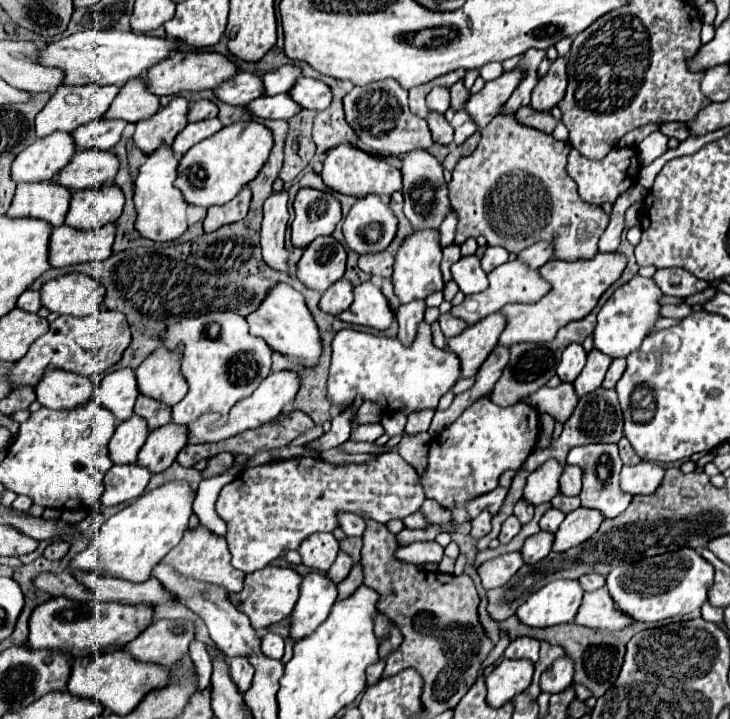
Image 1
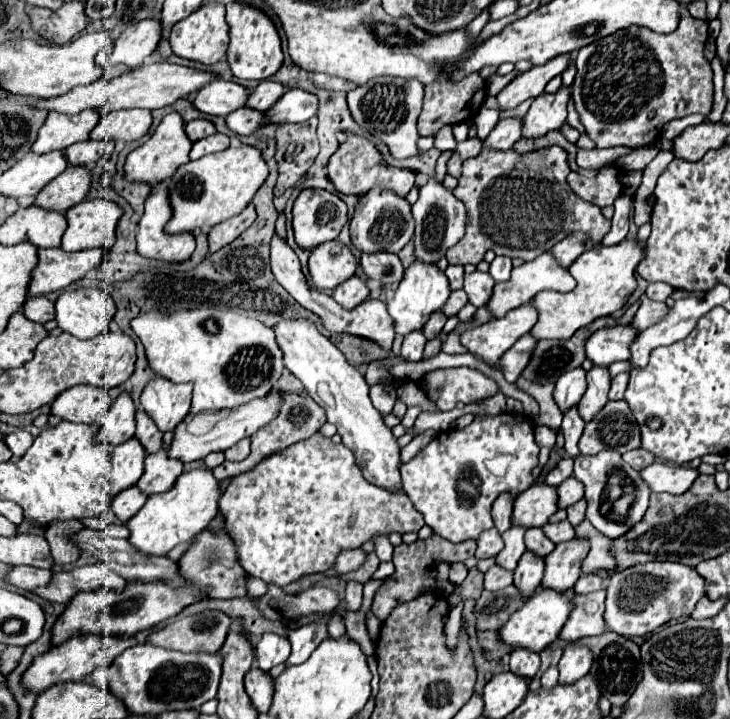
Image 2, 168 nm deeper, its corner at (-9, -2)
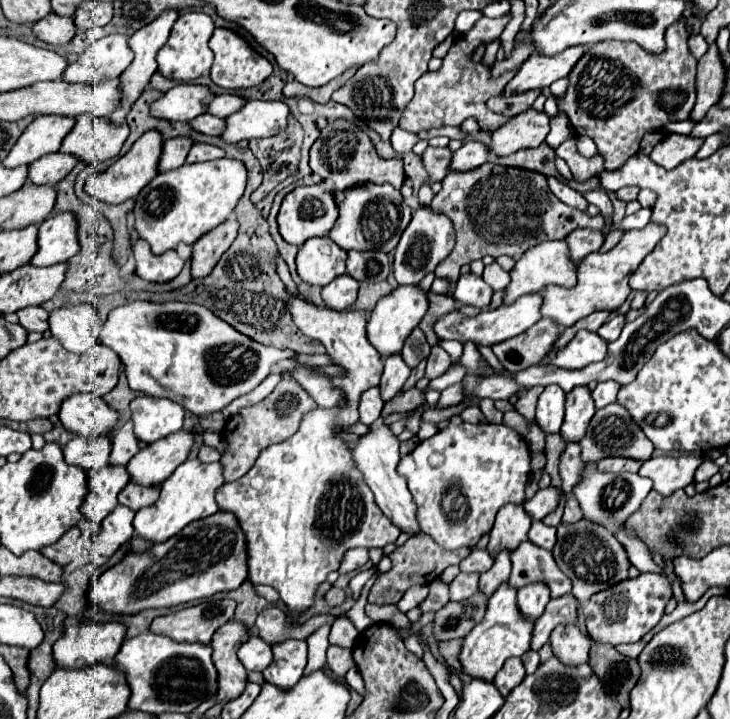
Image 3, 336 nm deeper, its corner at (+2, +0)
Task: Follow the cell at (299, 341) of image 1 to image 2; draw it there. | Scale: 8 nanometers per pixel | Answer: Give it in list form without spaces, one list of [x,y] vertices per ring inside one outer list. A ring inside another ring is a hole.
[[[309,318],[281,320],[273,326],[273,332],[283,350],[285,368],[303,382],[307,394],[327,412],[327,422],[337,426],[343,444],[355,454],[365,478],[383,488],[401,488],[399,444],[391,428],[385,426],[381,412],[371,404],[363,374],[345,360],[343,352]]]

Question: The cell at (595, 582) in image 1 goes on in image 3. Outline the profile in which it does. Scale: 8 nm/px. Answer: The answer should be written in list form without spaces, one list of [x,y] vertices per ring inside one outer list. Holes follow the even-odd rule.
[[[532,542],[520,544],[516,552],[510,556],[512,560],[512,574],[510,586],[520,590],[534,582],[544,582],[550,588],[550,598],[558,598],[570,592],[570,580],[560,572],[552,554],[544,548],[536,548]]]

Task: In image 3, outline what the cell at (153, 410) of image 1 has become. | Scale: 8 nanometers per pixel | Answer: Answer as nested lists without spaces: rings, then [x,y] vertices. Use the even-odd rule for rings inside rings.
[[[126,422],[116,430],[116,436],[112,436],[112,452],[108,458],[110,466],[126,466],[136,454],[138,454],[138,440],[132,432],[132,422]]]

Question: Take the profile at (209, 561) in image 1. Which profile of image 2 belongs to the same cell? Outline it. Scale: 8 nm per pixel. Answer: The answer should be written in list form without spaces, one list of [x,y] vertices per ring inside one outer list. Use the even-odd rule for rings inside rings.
[[[245,576],[245,584],[247,584],[247,596],[251,596],[251,598],[261,596],[259,592],[263,592],[263,594],[267,592],[267,584],[255,576]]]

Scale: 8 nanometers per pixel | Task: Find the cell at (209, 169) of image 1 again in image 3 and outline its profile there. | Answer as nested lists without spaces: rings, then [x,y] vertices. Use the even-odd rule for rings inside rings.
[[[220,158],[212,162],[184,164],[176,170],[158,174],[134,198],[134,228],[158,256],[166,250],[176,250],[180,242],[194,244],[230,216],[236,202],[244,194],[244,186],[246,168],[240,160]]]

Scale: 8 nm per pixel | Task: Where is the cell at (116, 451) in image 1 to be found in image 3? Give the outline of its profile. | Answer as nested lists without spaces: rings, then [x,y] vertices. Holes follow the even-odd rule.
[[[102,468],[88,474],[88,496],[82,504],[82,514],[90,522],[92,530],[102,528],[104,518],[118,506],[118,494],[128,484],[126,468]]]

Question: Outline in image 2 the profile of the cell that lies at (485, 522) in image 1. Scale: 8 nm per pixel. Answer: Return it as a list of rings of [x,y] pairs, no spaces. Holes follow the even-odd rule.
[[[489,528],[477,538],[477,552],[475,552],[477,558],[497,556],[501,550],[503,550],[503,540],[501,540],[501,534],[497,532],[497,528]]]

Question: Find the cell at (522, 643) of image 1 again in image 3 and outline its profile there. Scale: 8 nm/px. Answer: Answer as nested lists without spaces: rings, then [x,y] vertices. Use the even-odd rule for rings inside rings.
[[[508,658],[506,664],[504,664],[504,668],[496,674],[494,684],[496,684],[496,688],[498,688],[498,692],[502,696],[508,696],[510,690],[516,688],[522,682],[524,674],[526,672],[524,672],[524,666],[522,666],[520,658]]]

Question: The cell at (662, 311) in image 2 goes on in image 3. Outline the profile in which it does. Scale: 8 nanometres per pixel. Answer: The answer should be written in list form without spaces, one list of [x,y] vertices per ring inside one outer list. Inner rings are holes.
[[[614,316],[612,320],[608,320],[600,330],[598,330],[598,336],[602,338],[602,340],[606,340],[606,342],[614,342],[616,338],[618,338],[618,334],[622,332],[622,328],[624,328],[624,316]]]

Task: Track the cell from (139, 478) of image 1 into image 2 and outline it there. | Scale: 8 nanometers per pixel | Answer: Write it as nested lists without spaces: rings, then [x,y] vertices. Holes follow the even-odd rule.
[[[129,486],[113,498],[111,510],[117,514],[121,522],[127,522],[133,514],[137,514],[137,510],[145,504],[145,500],[147,500],[147,494],[143,490],[139,490],[137,486]]]

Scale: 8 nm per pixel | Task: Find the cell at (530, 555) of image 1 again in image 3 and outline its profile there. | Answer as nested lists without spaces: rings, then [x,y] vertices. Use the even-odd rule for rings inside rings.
[[[508,582],[502,584],[496,590],[496,596],[488,602],[486,614],[482,622],[474,626],[474,630],[464,638],[462,650],[460,650],[460,664],[462,672],[480,678],[484,682],[492,682],[496,672],[504,666],[504,662],[512,656],[522,656],[530,650],[530,638],[532,638],[532,624],[516,612],[517,590],[512,588]]]

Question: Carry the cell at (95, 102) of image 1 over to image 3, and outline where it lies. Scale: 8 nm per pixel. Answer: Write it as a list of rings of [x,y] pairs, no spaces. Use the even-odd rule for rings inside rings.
[[[36,116],[34,122],[18,138],[10,154],[4,158],[4,168],[32,164],[34,160],[58,152],[60,140],[72,130],[74,118],[68,116]]]

